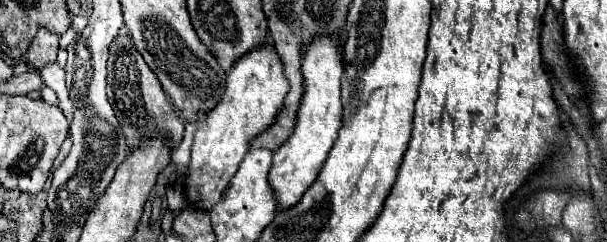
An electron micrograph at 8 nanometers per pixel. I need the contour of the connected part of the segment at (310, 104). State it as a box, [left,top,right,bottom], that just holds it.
[269,37,343,209]

